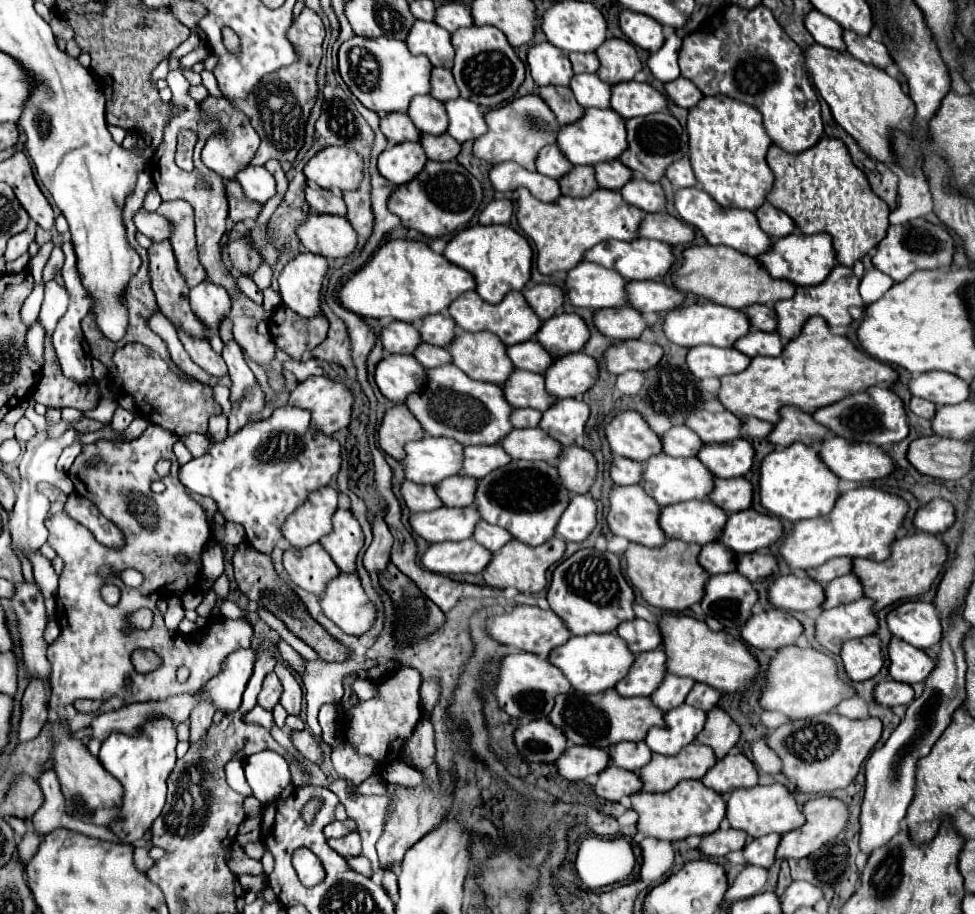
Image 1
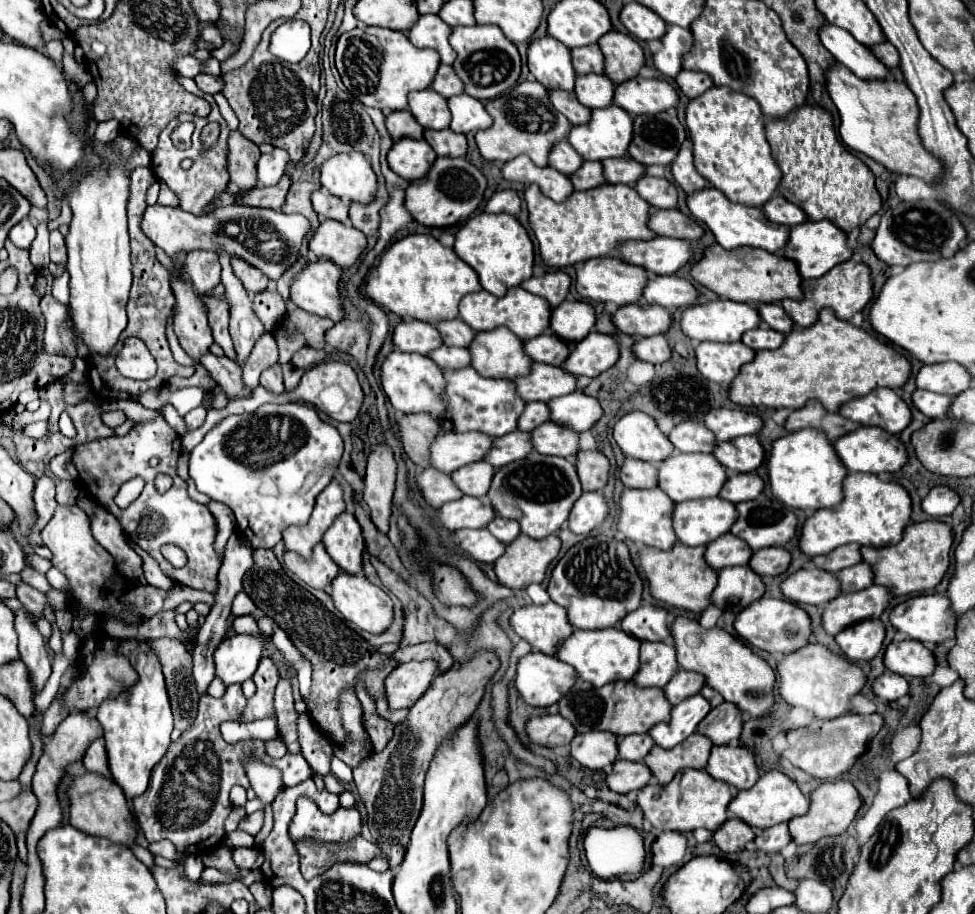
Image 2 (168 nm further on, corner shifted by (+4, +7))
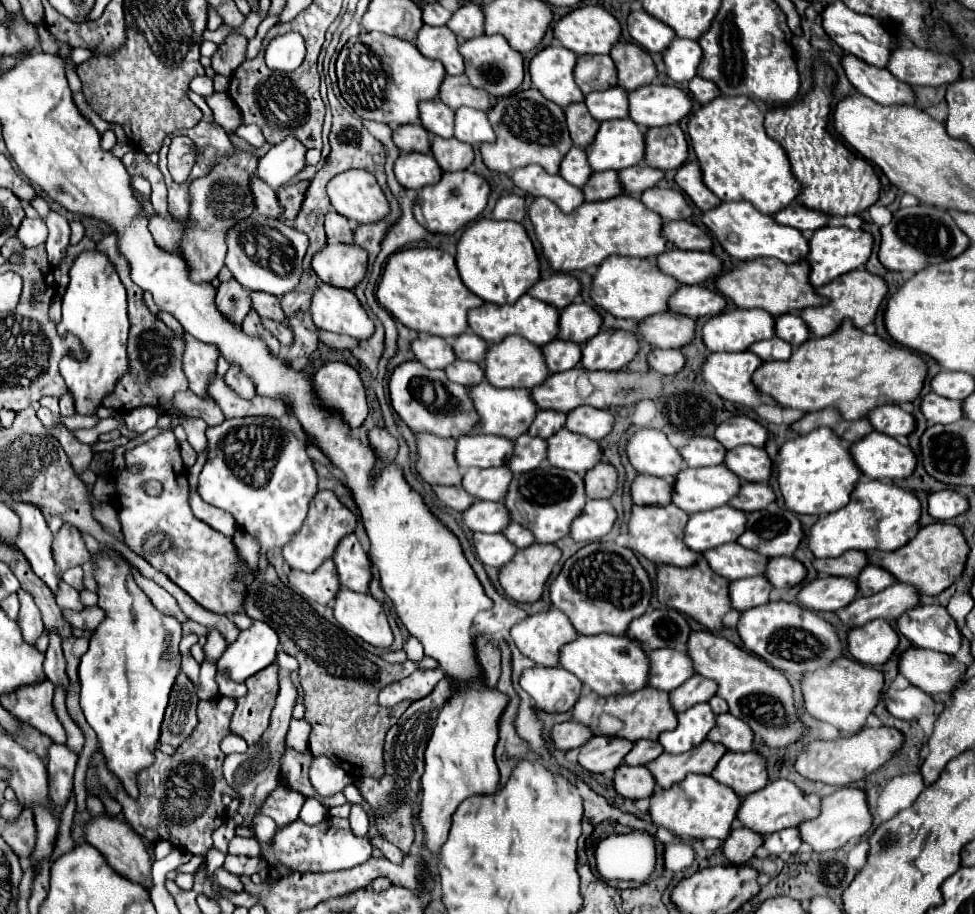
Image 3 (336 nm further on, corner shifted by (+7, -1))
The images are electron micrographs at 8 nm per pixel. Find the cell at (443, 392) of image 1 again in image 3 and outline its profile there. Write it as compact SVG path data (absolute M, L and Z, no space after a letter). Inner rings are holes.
M485 380L479 386L469 388L469 394L471 394L471 400L475 402L475 410L479 410L479 416L481 416L479 426L475 426L471 434L495 434L495 436L505 436L515 440L521 434L525 434L531 422L535 420L537 406L535 406L535 400L531 398L529 388L495 388Z

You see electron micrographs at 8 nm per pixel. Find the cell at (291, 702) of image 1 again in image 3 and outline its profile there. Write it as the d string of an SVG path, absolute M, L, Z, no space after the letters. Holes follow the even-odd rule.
M291 720L289 734L287 734L287 748L293 748L297 752L307 750L309 732L311 732L311 726L307 720Z

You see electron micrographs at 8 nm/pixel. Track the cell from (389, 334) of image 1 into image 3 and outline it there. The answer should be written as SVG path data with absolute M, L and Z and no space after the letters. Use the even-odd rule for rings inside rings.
M439 336L417 338L411 344L411 350L415 352L415 358L427 368L445 368L455 360L455 352L451 344Z

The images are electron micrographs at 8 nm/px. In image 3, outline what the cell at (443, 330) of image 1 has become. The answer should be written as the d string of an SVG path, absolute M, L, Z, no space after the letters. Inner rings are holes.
M465 332L453 340L453 350L459 360L469 360L469 362L481 364L485 360L487 348L489 348L489 344L473 332Z

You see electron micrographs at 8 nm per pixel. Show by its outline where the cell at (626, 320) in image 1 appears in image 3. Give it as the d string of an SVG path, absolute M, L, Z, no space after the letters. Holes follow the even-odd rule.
M677 312L655 314L639 322L641 338L653 348L681 348L695 338L695 320L685 318Z

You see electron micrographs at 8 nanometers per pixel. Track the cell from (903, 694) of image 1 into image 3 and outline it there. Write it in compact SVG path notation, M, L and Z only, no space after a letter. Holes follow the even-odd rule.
M909 686L905 690L889 690L885 692L887 710L899 720L915 720L925 712L933 712L933 698L923 690Z

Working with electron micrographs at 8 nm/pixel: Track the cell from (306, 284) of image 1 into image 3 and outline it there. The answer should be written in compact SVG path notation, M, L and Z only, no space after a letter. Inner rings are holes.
M321 284L311 300L311 316L317 328L367 340L375 332L373 320L349 290Z

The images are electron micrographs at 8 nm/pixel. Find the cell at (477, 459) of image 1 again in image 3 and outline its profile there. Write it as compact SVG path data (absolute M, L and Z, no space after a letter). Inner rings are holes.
M523 434L515 440L515 452L507 460L511 472L529 472L535 470L547 458L547 440L531 438Z

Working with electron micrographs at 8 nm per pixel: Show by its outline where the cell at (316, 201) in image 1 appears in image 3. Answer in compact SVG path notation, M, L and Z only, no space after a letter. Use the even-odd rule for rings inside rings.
M331 210L325 218L325 232L327 232L327 240L331 244L353 244L353 226L347 218L343 218L341 214L335 214L335 210Z

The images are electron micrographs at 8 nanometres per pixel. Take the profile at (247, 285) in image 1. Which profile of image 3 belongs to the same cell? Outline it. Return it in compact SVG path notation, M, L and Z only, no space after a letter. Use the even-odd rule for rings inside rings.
M265 320L263 324L275 334L275 338L277 338L283 346L289 346L289 344L293 342L293 332L291 332L287 326L283 326L283 324L279 324L279 322L271 322L271 320Z

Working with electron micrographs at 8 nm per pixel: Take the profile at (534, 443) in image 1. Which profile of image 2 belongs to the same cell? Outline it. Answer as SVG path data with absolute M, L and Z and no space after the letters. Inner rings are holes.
M544 422L530 432L530 442L536 452L550 456L574 456L578 452L578 434L558 426L554 422Z

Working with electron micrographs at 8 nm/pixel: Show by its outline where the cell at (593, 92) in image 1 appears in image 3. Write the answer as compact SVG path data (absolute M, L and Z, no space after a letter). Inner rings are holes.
M615 86L605 92L591 92L585 96L585 104L591 112L591 116L599 122L615 120L615 118L627 118L629 116L629 100L627 90L621 86Z

